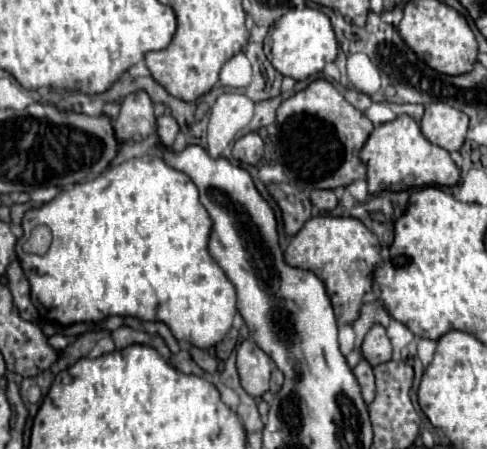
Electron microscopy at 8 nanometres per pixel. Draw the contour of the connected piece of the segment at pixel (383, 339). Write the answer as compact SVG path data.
M374 324L362 342L362 356L370 362L370 366L378 366L382 362L388 362L392 358L392 344L386 336L384 326Z

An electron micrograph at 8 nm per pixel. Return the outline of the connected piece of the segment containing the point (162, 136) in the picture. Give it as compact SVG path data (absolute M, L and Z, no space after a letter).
M164 114L164 116L158 118L158 122L156 122L156 140L158 140L158 144L170 148L178 132L180 132L178 122L170 114Z

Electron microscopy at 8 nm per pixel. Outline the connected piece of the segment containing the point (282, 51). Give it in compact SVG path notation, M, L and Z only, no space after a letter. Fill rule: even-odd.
M294 8L288 10L272 28L272 66L282 74L294 80L306 80L324 70L326 64L336 60L338 42L330 24L330 18L318 8Z

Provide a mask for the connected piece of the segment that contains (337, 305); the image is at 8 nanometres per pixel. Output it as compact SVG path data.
M314 216L296 236L292 236L284 260L290 266L314 272L324 282L338 326L346 326L360 316L362 296L372 288L372 274L380 264L380 244L356 218Z

